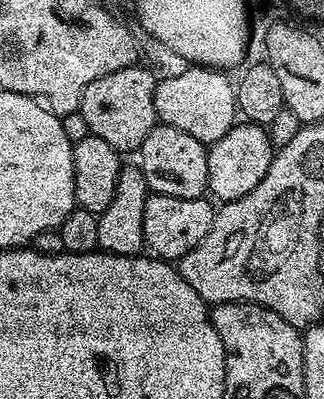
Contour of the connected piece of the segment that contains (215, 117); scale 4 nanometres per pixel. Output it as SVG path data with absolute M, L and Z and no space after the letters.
M191 65L180 75L171 75L168 79L160 78L155 87L153 105L155 118L162 126L181 129L204 145L221 141L231 132L237 122L239 105L236 84L223 69L210 69Z

